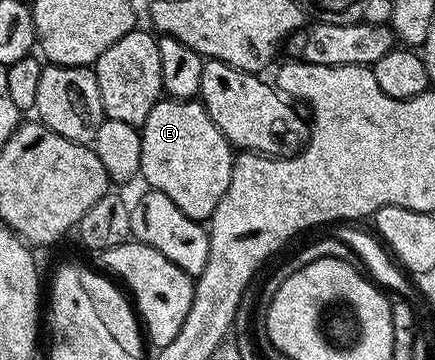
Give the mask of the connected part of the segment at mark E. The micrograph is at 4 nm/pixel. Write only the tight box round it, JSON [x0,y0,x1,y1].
[139,97,234,222]

